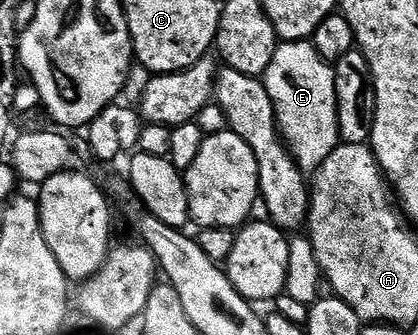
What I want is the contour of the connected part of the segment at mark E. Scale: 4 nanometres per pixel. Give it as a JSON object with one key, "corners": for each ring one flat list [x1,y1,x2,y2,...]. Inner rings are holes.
{"corners":[[282,42,277,48,271,65,265,70,263,82,271,97,273,107,277,110,277,126,286,144,291,148,298,164,306,172,316,172,321,163,327,161,328,155,337,148,341,138,341,124,337,119,336,70,314,49,312,42]]}

